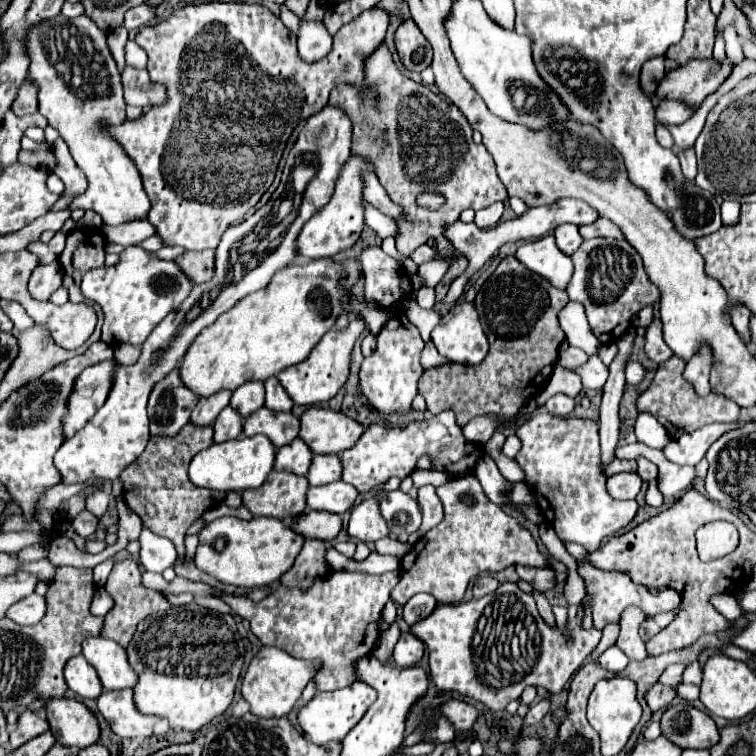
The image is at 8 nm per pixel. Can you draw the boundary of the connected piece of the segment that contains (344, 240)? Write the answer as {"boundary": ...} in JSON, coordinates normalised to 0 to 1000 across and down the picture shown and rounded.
{"boundary":[[[476,206],[460,209],[460,214],[452,220],[452,228],[450,228],[450,235],[444,241],[437,267],[405,294],[405,299],[399,302],[399,307],[394,312],[394,336],[397,339],[434,341],[434,339],[442,339],[471,323],[471,317],[476,315],[476,307],[481,302],[481,283],[479,283],[481,262],[479,262],[476,228],[484,222],[492,222],[492,217],[484,209],[476,209]]]}

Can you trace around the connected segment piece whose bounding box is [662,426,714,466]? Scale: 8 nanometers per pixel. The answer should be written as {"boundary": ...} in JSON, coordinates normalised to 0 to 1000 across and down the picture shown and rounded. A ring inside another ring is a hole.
{"boundary":[[[931,563],[915,574],[905,574],[897,582],[884,585],[884,590],[876,598],[892,614],[921,616],[931,606],[937,590],[942,587],[942,574],[944,574],[944,566]],[[937,571],[939,571],[939,577],[937,577]]]}

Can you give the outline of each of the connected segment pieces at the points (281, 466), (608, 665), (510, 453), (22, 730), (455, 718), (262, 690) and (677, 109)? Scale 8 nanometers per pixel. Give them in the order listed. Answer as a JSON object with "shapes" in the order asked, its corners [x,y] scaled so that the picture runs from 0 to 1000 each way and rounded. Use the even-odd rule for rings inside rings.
{"shapes":[[[[389,579],[384,587],[373,590],[365,598],[362,622],[376,622],[376,624],[405,630],[405,624],[410,619],[410,611],[413,611],[410,593],[405,593],[399,579]]],[[[807,854],[796,868],[794,868],[794,878],[796,884],[807,886],[807,889],[820,889],[828,884],[831,878],[831,868],[817,857],[817,854]]],[[[675,574],[675,577],[669,579],[669,585],[667,585],[667,590],[664,590],[661,598],[664,598],[667,603],[672,603],[672,606],[680,606],[685,595],[688,595],[688,582],[685,582],[680,574]]],[[[40,939],[29,942],[24,950],[21,963],[13,968],[13,981],[11,981],[11,992],[21,992],[24,987],[29,987],[32,981],[42,979],[45,974],[56,971],[63,966],[63,955],[61,950],[56,950],[53,944],[45,944]]],[[[593,926],[587,934],[582,934],[585,944],[601,958],[601,963],[608,966],[622,966],[627,955],[635,947],[635,939],[614,926]]],[[[347,854],[344,862],[333,870],[323,899],[320,899],[320,921],[331,931],[331,942],[341,950],[373,950],[378,947],[389,931],[397,926],[402,907],[415,897],[415,884],[421,878],[410,873],[384,870],[378,862],[368,857]]],[[[876,132],[868,143],[868,159],[876,164],[905,164],[921,146],[905,132]]]]}

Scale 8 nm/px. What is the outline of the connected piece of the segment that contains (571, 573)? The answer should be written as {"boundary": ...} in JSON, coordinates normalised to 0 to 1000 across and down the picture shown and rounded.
{"boundary":[[[757,746],[757,749],[751,751],[751,765],[749,765],[749,775],[746,775],[746,791],[749,791],[751,802],[757,802],[757,799],[767,799],[770,791],[775,788],[772,767],[765,762],[762,749],[765,749],[765,746]]]}

